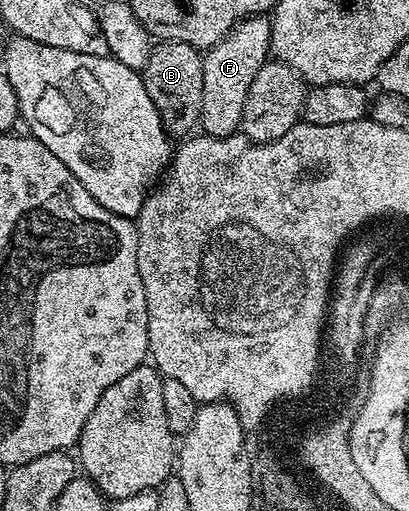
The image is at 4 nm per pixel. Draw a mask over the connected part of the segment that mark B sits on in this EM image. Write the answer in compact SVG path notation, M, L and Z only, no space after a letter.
M170 40L157 43L151 49L148 61L142 69L144 85L146 94L150 94L150 102L154 102L169 137L187 137L199 125L202 110L203 69L204 57L201 49L189 44Z

